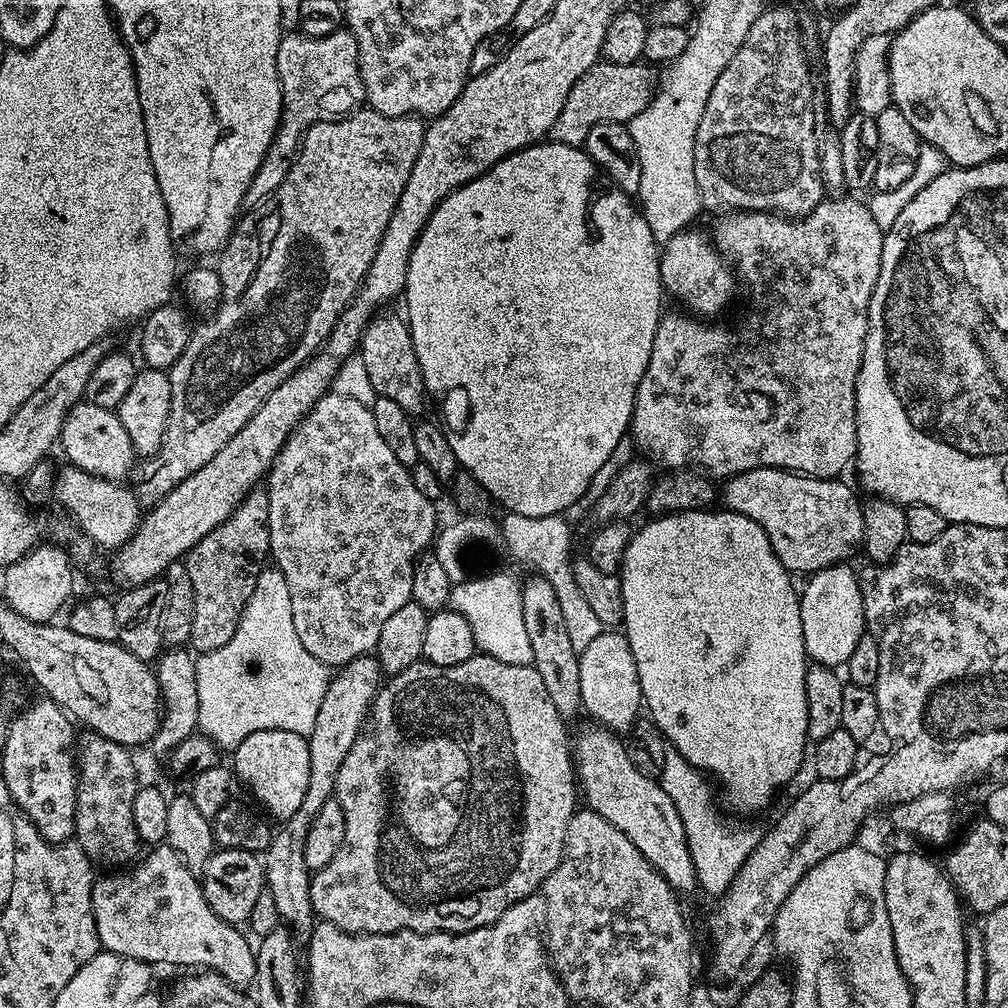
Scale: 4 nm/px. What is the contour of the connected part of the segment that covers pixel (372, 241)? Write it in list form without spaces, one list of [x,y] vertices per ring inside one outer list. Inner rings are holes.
[[[361,107],[350,116],[345,116],[338,120],[323,120],[305,134],[304,141],[300,143],[300,151],[296,153],[296,160],[290,166],[282,186],[267,205],[268,212],[256,210],[251,214],[244,214],[239,217],[238,223],[233,227],[232,235],[229,236],[227,244],[219,253],[218,271],[221,278],[221,298],[214,311],[207,317],[205,324],[196,324],[192,330],[192,337],[182,350],[178,362],[172,365],[168,372],[170,378],[170,390],[172,391],[172,414],[170,417],[170,435],[164,439],[159,452],[151,457],[147,462],[139,465],[135,473],[136,484],[134,483],[134,495],[141,505],[151,506],[157,504],[170,490],[174,490],[194,470],[202,470],[242,426],[266,402],[266,398],[277,388],[287,376],[291,376],[301,364],[305,363],[327,341],[328,335],[332,333],[332,328],[336,325],[336,319],[341,316],[345,308],[356,299],[356,293],[360,291],[360,285],[364,282],[365,274],[370,270],[374,254],[382,242],[382,234],[386,234],[386,226],[398,206],[398,198],[402,198],[402,190],[406,190],[406,182],[410,178],[410,170],[414,170],[414,162],[418,158],[418,150],[422,150],[422,138],[424,137],[425,121],[421,117],[415,116],[383,116],[378,114],[373,108]]]

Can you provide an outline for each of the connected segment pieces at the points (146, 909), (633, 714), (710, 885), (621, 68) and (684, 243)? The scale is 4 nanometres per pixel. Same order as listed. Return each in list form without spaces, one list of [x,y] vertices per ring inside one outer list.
[[[167,842],[155,845],[149,852],[152,853],[131,870],[120,870],[117,876],[104,876],[101,880],[99,877],[92,885],[92,909],[101,949],[153,966],[193,964],[196,970],[211,970],[230,984],[251,985],[256,979],[256,953],[253,945],[248,945],[249,937],[244,937],[239,927],[219,920],[210,910],[197,873],[184,865],[184,859]]]
[[[604,630],[579,653],[579,689],[582,692],[583,711],[591,715],[593,721],[617,733],[627,733],[636,722],[642,710],[643,696],[641,683],[638,681],[637,663],[628,639],[618,630]]]
[[[669,746],[666,750],[666,762],[658,779],[662,790],[666,790],[666,794],[670,794],[676,804],[678,818],[682,818],[684,840],[688,843],[697,885],[701,889],[705,888],[713,898],[723,896],[731,886],[732,879],[740,873],[746,858],[755,850],[762,835],[761,829],[719,820],[716,817],[716,804],[712,801],[712,788],[708,785],[709,777],[690,762],[686,762],[686,758],[682,758],[676,748]]]
[[[597,62],[574,82],[566,102],[562,106],[562,114],[554,118],[550,136],[557,144],[583,145],[586,134],[594,130],[602,122],[618,122],[627,124],[646,108],[654,95],[654,72],[647,63],[609,64]]]
[[[685,230],[679,232],[678,234],[674,234],[674,238],[670,238],[669,240],[663,241],[662,251],[660,254],[660,282],[664,286],[665,293],[670,297],[673,296],[674,299],[677,300],[678,303],[681,304],[681,309],[687,310],[691,315],[697,318],[716,318],[720,311],[723,310],[724,307],[728,304],[728,299],[732,296],[732,284],[734,288],[734,273],[729,267],[729,265],[725,262],[724,258],[720,256],[718,252],[712,247],[711,241],[708,241],[698,232],[692,232],[693,230]]]

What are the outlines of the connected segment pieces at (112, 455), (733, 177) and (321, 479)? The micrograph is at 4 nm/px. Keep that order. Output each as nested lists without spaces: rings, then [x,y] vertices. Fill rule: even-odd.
[[[87,402],[75,404],[68,412],[58,444],[59,447],[64,447],[64,452],[68,455],[67,463],[100,476],[103,480],[123,481],[123,476],[128,471],[133,471],[138,460],[130,442],[130,434],[126,434],[126,426],[122,426],[119,415],[115,411]]]
[[[773,6],[764,11],[750,26],[750,34],[746,34],[738,54],[734,54],[726,70],[718,74],[718,82],[714,82],[714,90],[710,90],[706,110],[702,110],[702,122],[698,122],[698,134],[694,138],[694,182],[700,191],[701,201],[707,207],[709,204],[712,208],[724,208],[720,210],[775,212],[781,216],[799,218],[810,214],[825,199],[826,189],[820,176],[820,141],[816,132],[816,116],[812,113],[812,72],[808,69],[808,56],[800,41],[800,24],[796,21],[794,9]]]
[[[329,391],[304,416],[304,420],[288,435],[288,441],[276,456],[272,470],[266,477],[266,491],[270,502],[270,556],[275,567],[286,578],[286,586],[290,586],[290,610],[294,614],[294,630],[298,630],[298,639],[302,646],[318,658],[326,666],[343,666],[354,658],[369,655],[378,642],[378,634],[382,634],[382,626],[394,610],[410,603],[412,598],[412,579],[416,560],[423,556],[426,549],[433,543],[438,532],[436,524],[437,505],[420,493],[414,486],[414,478],[409,468],[402,466],[398,458],[386,446],[382,434],[378,434],[378,426],[374,426],[374,414],[371,407],[362,405],[355,398],[343,397],[341,394]]]

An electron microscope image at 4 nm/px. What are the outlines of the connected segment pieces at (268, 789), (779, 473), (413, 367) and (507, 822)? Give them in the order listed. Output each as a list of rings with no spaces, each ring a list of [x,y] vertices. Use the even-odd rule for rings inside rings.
[[[277,728],[255,731],[254,734],[244,738],[236,749],[233,749],[232,756],[234,756],[232,770],[235,777],[239,781],[241,779],[250,788],[257,800],[277,819],[276,821],[288,820],[298,812],[305,798],[306,786],[309,785],[310,756],[307,737]]]
[[[755,468],[749,472],[739,472],[737,476],[729,476],[722,484],[722,500],[724,496],[723,507],[730,512],[737,512],[746,518],[750,518],[754,522],[758,522],[758,526],[762,526],[762,530],[766,534],[766,538],[770,538],[770,546],[774,550],[774,554],[782,562],[782,566],[788,569],[789,572],[803,572],[811,574],[828,568],[832,564],[838,564],[847,561],[848,555],[852,551],[861,547],[864,539],[864,510],[861,501],[856,501],[856,496],[843,484],[843,479],[840,478],[817,478],[815,476],[806,476],[798,472],[790,472],[782,468]]]
[[[377,315],[372,323],[364,329],[364,336],[360,340],[358,355],[366,364],[367,377],[376,391],[376,395],[382,398],[391,398],[392,401],[398,402],[398,406],[402,406],[402,410],[406,410],[409,416],[413,418],[419,417],[421,415],[419,412],[424,408],[424,400],[426,401],[426,389],[420,363],[418,362],[418,354],[414,354],[412,335],[407,323],[401,317],[399,320],[396,316],[383,315]]]
[[[477,654],[471,656],[466,662],[458,662],[458,666],[434,666],[427,662],[412,664],[406,670],[399,672],[397,676],[391,677],[377,692],[376,699],[372,701],[370,709],[370,723],[366,730],[361,731],[360,735],[357,736],[354,746],[350,746],[350,754],[346,754],[346,758],[338,770],[334,799],[342,806],[342,814],[346,818],[346,834],[342,838],[342,846],[338,846],[338,854],[334,854],[334,858],[330,858],[330,862],[326,862],[326,866],[322,866],[311,877],[310,902],[312,903],[313,913],[321,921],[338,926],[344,932],[355,932],[357,934],[386,934],[387,932],[457,933],[478,930],[479,928],[485,928],[488,924],[495,924],[498,917],[507,908],[533,895],[543,885],[545,878],[558,867],[561,858],[564,857],[564,839],[568,833],[568,819],[578,808],[578,804],[576,804],[578,784],[574,771],[574,752],[570,747],[570,732],[568,736],[568,732],[564,728],[567,728],[566,721],[558,714],[558,710],[554,710],[554,702],[550,702],[550,694],[546,694],[546,685],[542,683],[542,674],[538,674],[538,670],[532,667],[531,664],[510,666],[506,662],[498,662],[498,658],[493,656]]]

